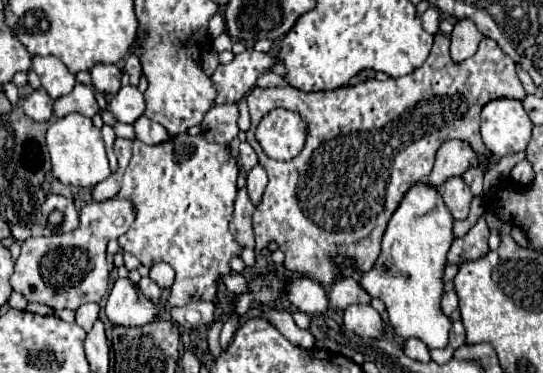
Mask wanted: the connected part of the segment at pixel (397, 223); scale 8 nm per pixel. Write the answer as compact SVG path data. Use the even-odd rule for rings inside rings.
M428 183L412 185L388 221L376 265L358 279L360 287L370 297L382 299L390 323L402 339L416 337L430 349L442 349L448 345L450 319L440 311L440 277L446 267L446 253L454 241L452 223L454 219L436 187Z

